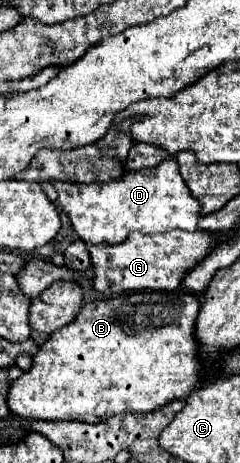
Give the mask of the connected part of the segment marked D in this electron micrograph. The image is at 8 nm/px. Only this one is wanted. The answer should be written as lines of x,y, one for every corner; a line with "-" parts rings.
175,160
159,162
155,168
139,172
123,172
119,180
111,182
53,182
59,198
59,206
65,208
67,216
79,238
91,246
99,244
119,244
131,232
157,234
175,228
195,232
199,222
199,202
191,196
187,184
179,174
179,164

